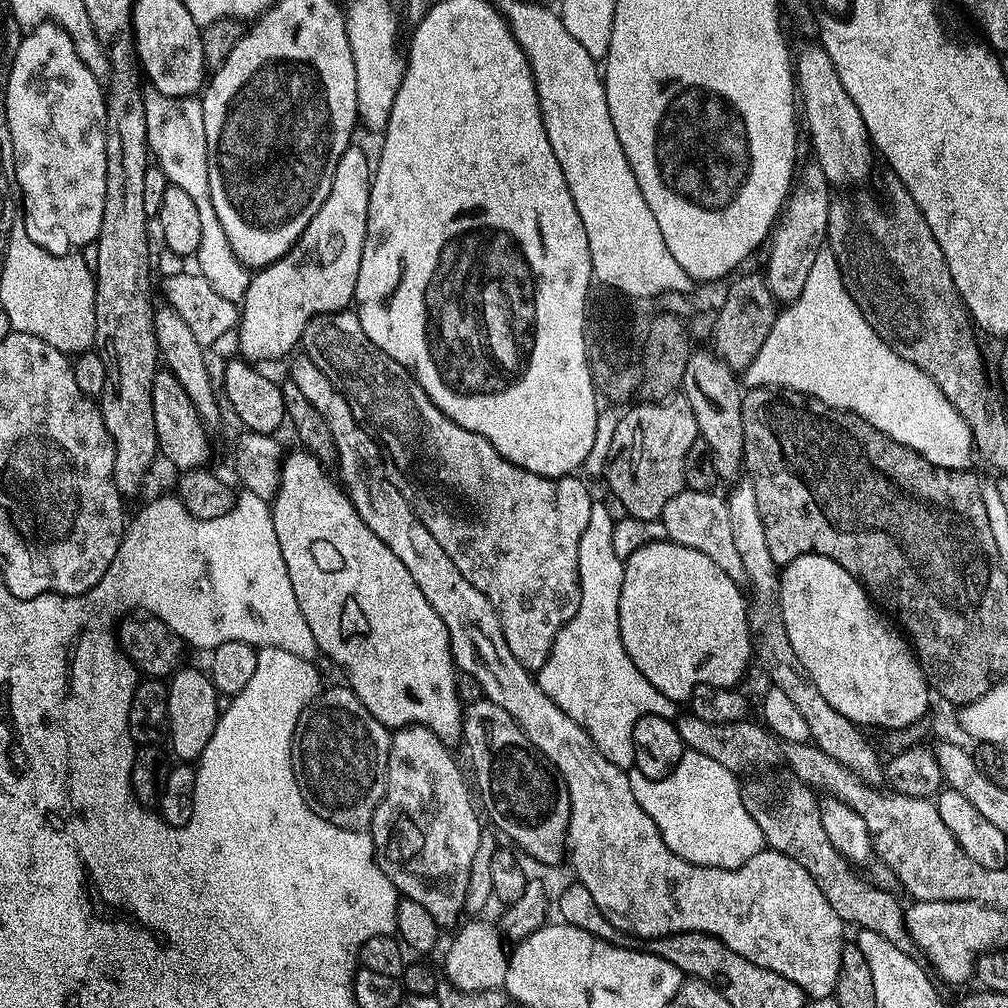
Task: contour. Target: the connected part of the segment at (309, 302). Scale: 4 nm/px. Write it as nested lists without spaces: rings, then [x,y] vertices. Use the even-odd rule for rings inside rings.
[[[353,142],[348,145],[348,149],[342,154],[342,158],[338,158],[338,166],[334,166],[334,182],[330,186],[330,194],[326,194],[326,202],[322,202],[322,206],[318,210],[318,214],[314,214],[314,218],[310,218],[310,226],[306,226],[306,230],[296,240],[296,245],[289,250],[282,258],[278,258],[272,264],[268,264],[265,268],[259,269],[253,275],[250,286],[246,290],[242,301],[242,311],[238,321],[238,333],[240,332],[240,352],[239,355],[252,362],[260,362],[256,360],[280,360],[283,358],[283,352],[291,353],[292,347],[297,347],[298,338],[303,337],[304,331],[308,323],[312,321],[313,316],[322,314],[323,312],[342,312],[345,311],[356,299],[356,283],[358,282],[358,266],[362,262],[362,246],[366,242],[366,222],[368,221],[368,207],[370,206],[370,187],[372,185],[373,165],[368,164],[368,156],[358,146],[359,143]]]

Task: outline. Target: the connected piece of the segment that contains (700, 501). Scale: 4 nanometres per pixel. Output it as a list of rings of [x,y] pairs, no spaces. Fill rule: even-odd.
[[[687,490],[674,494],[662,510],[659,520],[666,526],[668,539],[675,544],[690,546],[690,550],[702,550],[706,558],[718,565],[730,578],[738,582],[744,580],[744,567],[738,550],[734,547],[732,523],[728,517],[728,502],[723,495],[716,496],[715,491],[689,492]]]

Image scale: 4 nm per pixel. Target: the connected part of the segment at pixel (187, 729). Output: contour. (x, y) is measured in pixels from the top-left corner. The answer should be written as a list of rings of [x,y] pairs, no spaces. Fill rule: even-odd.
[[[181,666],[172,673],[168,685],[168,734],[167,743],[172,743],[171,755],[180,762],[196,762],[208,750],[208,743],[216,729],[216,721],[222,711],[221,697],[212,684],[207,671]]]

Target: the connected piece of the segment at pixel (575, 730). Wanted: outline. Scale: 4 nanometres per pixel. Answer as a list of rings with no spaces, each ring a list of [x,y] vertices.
[[[296,355],[291,357],[293,360],[290,379],[294,382],[294,386],[298,386],[298,390],[302,390],[303,396],[310,401],[310,406],[314,406],[314,410],[318,410],[318,414],[322,414],[322,422],[326,422],[326,426],[334,438],[334,446],[336,447],[335,463],[340,464],[338,480],[343,491],[350,498],[354,510],[362,518],[362,522],[366,522],[366,526],[370,526],[370,530],[374,530],[374,534],[378,534],[379,543],[390,546],[390,551],[398,557],[402,562],[402,566],[406,566],[406,570],[410,570],[414,582],[418,582],[418,590],[422,590],[422,594],[426,594],[426,602],[430,602],[430,606],[434,606],[434,614],[438,614],[438,618],[442,618],[450,638],[452,663],[456,665],[459,671],[471,674],[473,678],[478,678],[478,686],[483,699],[502,706],[502,710],[506,710],[506,714],[510,714],[510,718],[514,718],[514,722],[518,722],[518,726],[526,734],[526,738],[530,738],[530,742],[552,763],[553,768],[560,773],[561,778],[564,780],[564,785],[570,794],[570,802],[572,803],[570,806],[570,822],[568,823],[568,839],[566,841],[566,860],[567,863],[572,863],[572,872],[576,875],[573,877],[582,886],[586,886],[586,890],[590,890],[594,902],[598,902],[598,910],[602,910],[602,914],[606,914],[606,918],[610,918],[610,922],[614,922],[614,926],[618,926],[623,932],[632,933],[637,938],[673,936],[675,932],[705,932],[714,938],[718,938],[726,946],[730,946],[730,950],[734,950],[734,954],[742,954],[742,958],[746,958],[746,962],[754,962],[754,966],[774,970],[774,974],[782,974],[782,978],[790,978],[790,982],[794,982],[794,986],[798,986],[803,990],[805,997],[817,1000],[818,998],[833,995],[838,982],[843,948],[846,945],[846,938],[844,938],[846,925],[842,918],[838,918],[838,914],[834,914],[834,909],[830,907],[830,902],[826,902],[822,890],[818,890],[818,882],[814,882],[814,878],[810,878],[810,874],[806,874],[806,870],[802,870],[802,866],[798,866],[798,862],[794,862],[792,858],[786,858],[786,854],[781,852],[771,850],[759,852],[754,854],[754,858],[750,858],[750,862],[746,862],[741,868],[703,868],[678,858],[678,854],[674,854],[674,850],[670,850],[670,846],[666,846],[666,842],[662,842],[662,834],[658,834],[658,826],[654,826],[654,818],[650,818],[642,810],[642,806],[638,806],[638,802],[634,798],[634,790],[630,790],[628,772],[614,766],[614,762],[607,760],[594,746],[592,736],[586,734],[586,730],[582,730],[582,726],[578,726],[578,722],[574,722],[574,718],[570,718],[558,706],[554,706],[552,699],[536,683],[535,675],[524,668],[522,662],[518,662],[518,658],[514,658],[514,654],[510,654],[510,646],[506,646],[506,638],[502,634],[502,622],[498,618],[494,606],[490,606],[487,598],[477,588],[470,586],[470,582],[466,582],[466,578],[462,578],[462,570],[458,570],[458,566],[454,566],[454,562],[450,562],[450,554],[446,554],[446,550],[442,550],[442,546],[438,546],[434,534],[430,534],[430,530],[426,530],[426,526],[417,518],[416,511],[410,506],[408,497],[402,491],[401,485],[390,475],[389,469],[386,467],[385,457],[380,451],[380,445],[356,421],[346,398],[334,387],[330,382],[330,378],[326,378],[326,374],[322,374],[322,370],[318,370],[318,366],[314,366],[314,362],[309,356]]]

